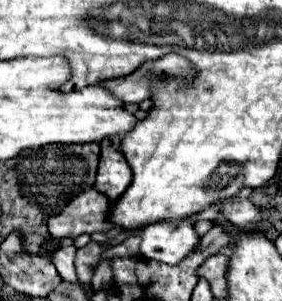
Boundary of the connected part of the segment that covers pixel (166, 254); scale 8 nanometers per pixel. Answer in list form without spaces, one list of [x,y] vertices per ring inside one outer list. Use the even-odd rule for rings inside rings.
[[[170,220],[148,224],[142,232],[140,252],[148,260],[158,260],[176,266],[200,246],[202,238],[190,220]]]

